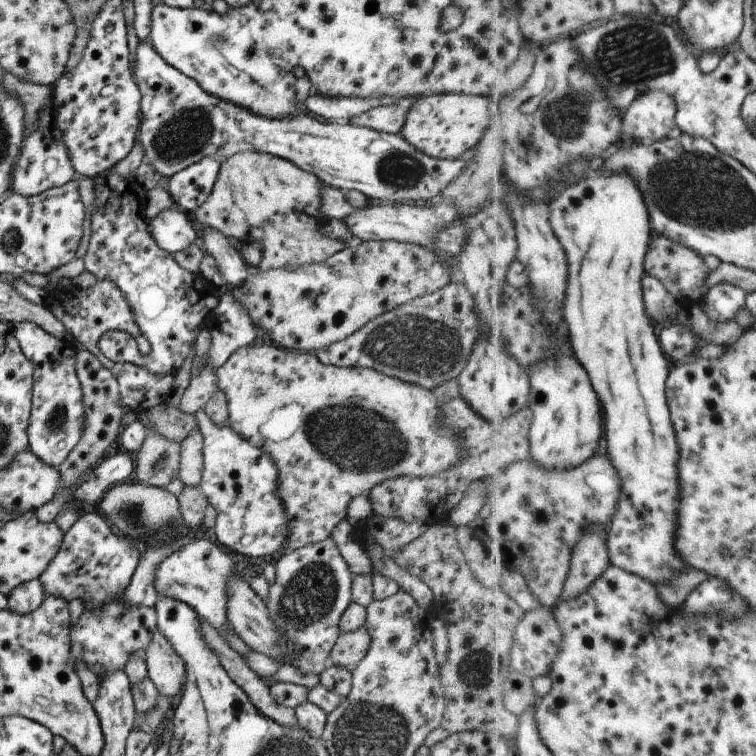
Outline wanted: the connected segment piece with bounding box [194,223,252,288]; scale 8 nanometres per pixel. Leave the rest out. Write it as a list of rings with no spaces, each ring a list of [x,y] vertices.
[[[194,223],[198,234],[200,234],[200,243],[206,252],[213,256],[218,263],[220,272],[226,282],[232,288],[240,288],[246,280],[246,276],[252,271],[248,268],[240,253],[230,244],[230,240],[218,232],[212,230],[204,224]]]

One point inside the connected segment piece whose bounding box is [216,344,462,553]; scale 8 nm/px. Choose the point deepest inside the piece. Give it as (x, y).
(333, 432)

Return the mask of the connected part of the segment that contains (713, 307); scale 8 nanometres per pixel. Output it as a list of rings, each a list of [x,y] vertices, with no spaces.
[[[722,282],[711,288],[703,304],[704,310],[716,322],[737,320],[740,310],[747,306],[749,292],[730,282]]]

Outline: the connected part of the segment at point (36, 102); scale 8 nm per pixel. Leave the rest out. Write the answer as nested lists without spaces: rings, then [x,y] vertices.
[[[4,71],[2,85],[8,94],[16,94],[20,102],[24,104],[24,118],[26,118],[26,130],[24,130],[24,140],[38,128],[38,116],[40,110],[48,100],[53,100],[53,88],[40,86],[40,84],[30,84],[14,74]]]

